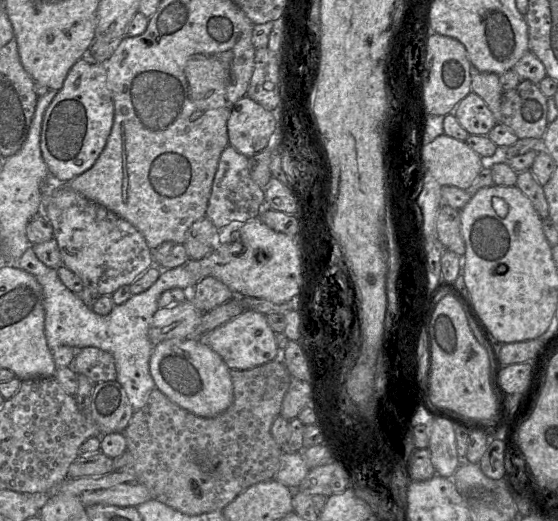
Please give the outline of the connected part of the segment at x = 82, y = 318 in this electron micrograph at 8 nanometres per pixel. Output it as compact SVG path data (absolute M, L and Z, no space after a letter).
M30 246L17 262L17 267L33 275L42 287L45 313L44 330L48 347L70 346L74 349L97 347L110 353L115 361L117 378L125 389L134 408L142 408L156 387L150 373L150 358L154 349L148 330L154 314L159 309L158 301L166 290L181 288L192 290L198 281L185 265L162 270L157 281L146 291L133 295L121 305L116 305L108 315L99 315L88 308L79 295L70 291L59 279L57 269L46 266Z

